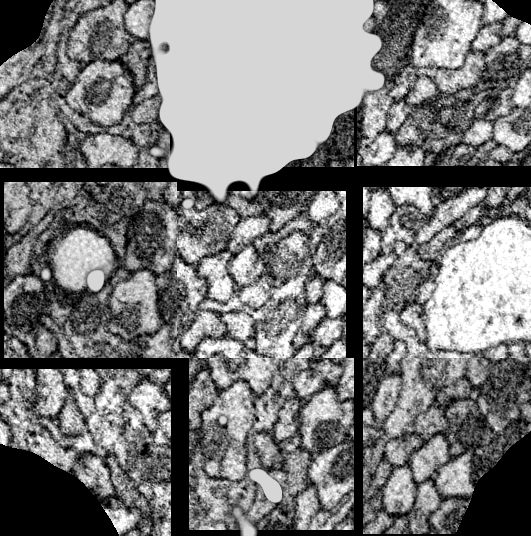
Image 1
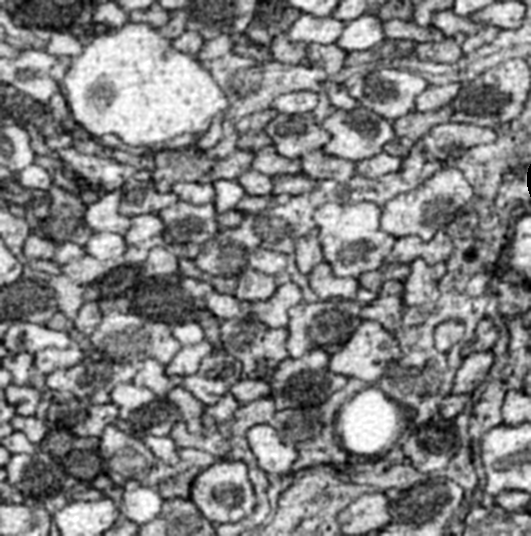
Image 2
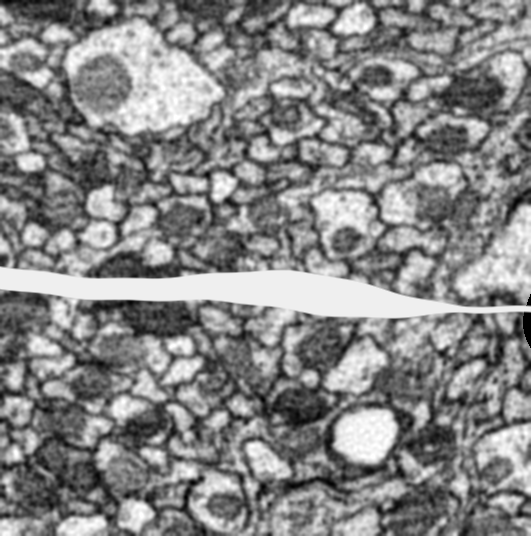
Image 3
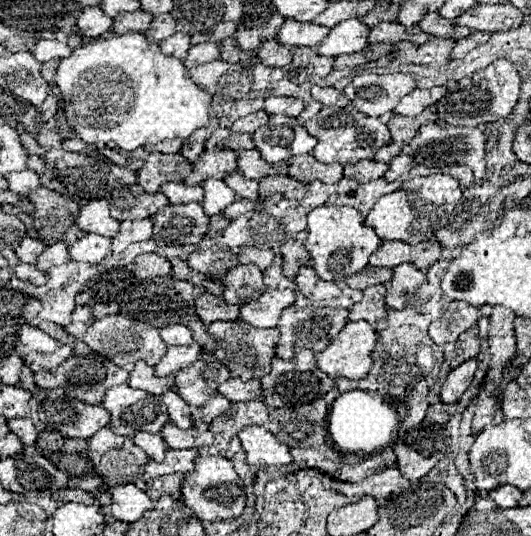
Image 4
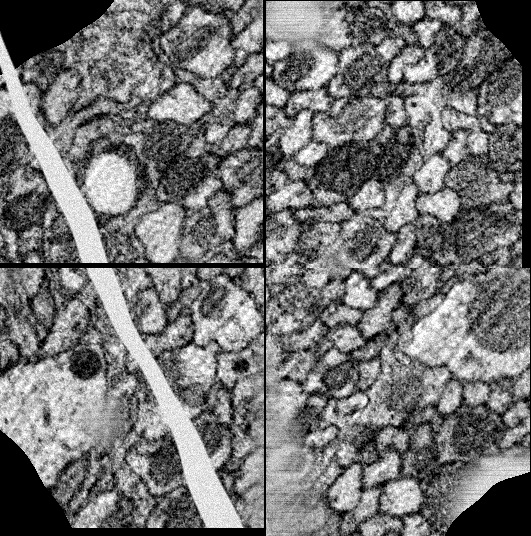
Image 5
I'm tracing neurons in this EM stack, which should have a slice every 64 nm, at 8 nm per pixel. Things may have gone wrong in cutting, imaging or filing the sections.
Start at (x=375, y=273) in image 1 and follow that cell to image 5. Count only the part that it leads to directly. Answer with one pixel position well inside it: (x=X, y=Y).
(x=393, y=273)

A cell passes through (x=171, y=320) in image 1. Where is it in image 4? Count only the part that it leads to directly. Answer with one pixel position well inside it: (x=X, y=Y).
(x=314, y=329)

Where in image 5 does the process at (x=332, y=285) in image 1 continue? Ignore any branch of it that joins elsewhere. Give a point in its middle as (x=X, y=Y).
(x=357, y=293)

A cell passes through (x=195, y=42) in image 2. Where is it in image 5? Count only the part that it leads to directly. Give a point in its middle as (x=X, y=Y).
(x=473, y=394)

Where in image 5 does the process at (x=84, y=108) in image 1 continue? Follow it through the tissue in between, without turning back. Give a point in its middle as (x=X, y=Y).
(x=199, y=42)

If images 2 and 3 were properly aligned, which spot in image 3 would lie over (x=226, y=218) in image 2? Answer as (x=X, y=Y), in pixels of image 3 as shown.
(x=227, y=208)

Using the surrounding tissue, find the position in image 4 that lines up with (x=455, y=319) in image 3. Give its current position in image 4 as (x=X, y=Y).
(x=455, y=317)

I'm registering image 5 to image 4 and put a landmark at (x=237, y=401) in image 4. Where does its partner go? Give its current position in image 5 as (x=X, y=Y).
(x=225, y=131)

